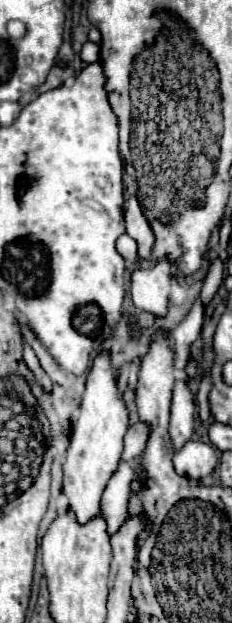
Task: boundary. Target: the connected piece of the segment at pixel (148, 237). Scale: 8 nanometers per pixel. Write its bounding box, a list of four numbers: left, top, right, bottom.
[124,197,154,259]

